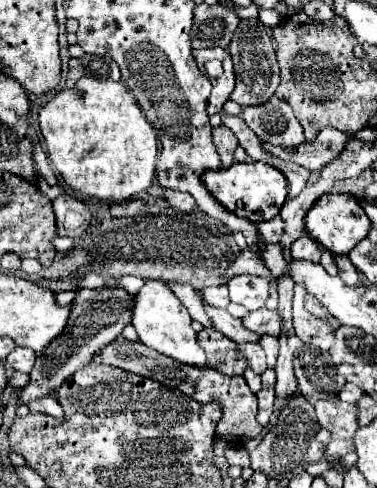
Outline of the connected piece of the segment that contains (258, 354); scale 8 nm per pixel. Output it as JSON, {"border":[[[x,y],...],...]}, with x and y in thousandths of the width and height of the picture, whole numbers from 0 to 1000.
{"border":[[[650,703],[650,707],[629,707],[629,715],[639,715],[655,748],[666,756],[676,756],[676,764],[698,764],[708,744],[703,744],[703,723],[682,703]]]}

